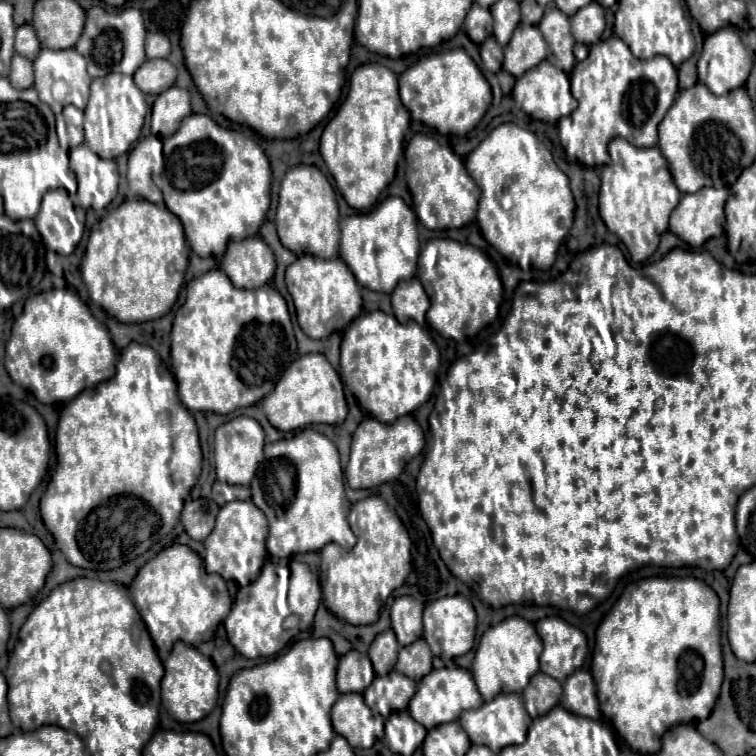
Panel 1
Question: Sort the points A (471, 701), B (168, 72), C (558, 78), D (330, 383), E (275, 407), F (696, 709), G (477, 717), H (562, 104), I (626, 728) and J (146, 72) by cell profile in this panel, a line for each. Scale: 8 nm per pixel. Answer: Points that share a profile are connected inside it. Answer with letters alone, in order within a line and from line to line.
A
B J
C H
D E
F I
G

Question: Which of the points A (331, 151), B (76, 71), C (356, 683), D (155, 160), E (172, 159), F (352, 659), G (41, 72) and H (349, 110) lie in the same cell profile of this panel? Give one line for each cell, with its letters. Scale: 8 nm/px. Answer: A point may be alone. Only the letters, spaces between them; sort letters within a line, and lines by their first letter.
A H
B G
C F
D
E

